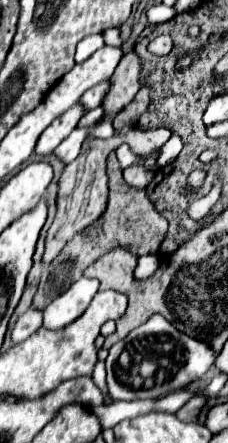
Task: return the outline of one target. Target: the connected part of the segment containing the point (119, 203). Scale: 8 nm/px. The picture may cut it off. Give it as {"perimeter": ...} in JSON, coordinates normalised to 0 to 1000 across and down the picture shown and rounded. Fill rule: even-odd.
{"perimeter":[[[482,345],[474,354],[474,404],[482,404],[482,449],[474,449],[465,476],[386,517],[329,530],[276,560],[272,571],[219,598],[193,603],[193,616],[149,670],[158,698],[193,698],[211,684],[228,684],[237,670],[281,661],[325,639],[325,612],[342,634],[395,594],[412,594],[430,580],[491,567],[500,558],[561,558],[588,576],[693,576],[702,549],[719,544],[737,521],[737,499],[711,494],[711,485],[675,472],[632,427],[570,422],[544,409],[526,372],[509,363],[509,345]]]}

